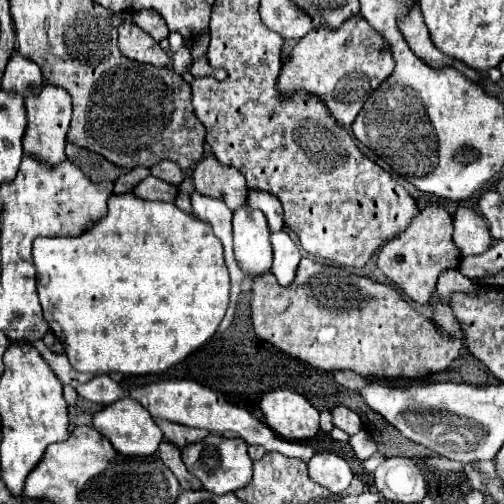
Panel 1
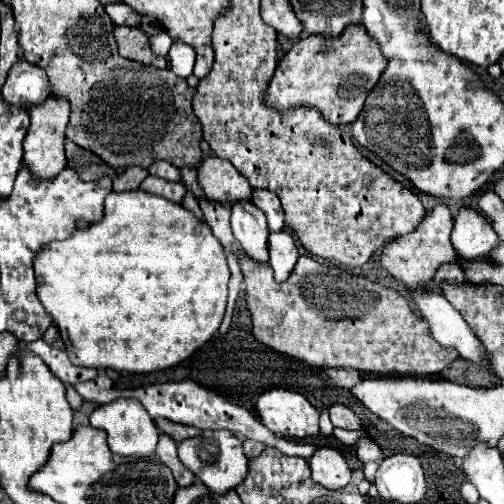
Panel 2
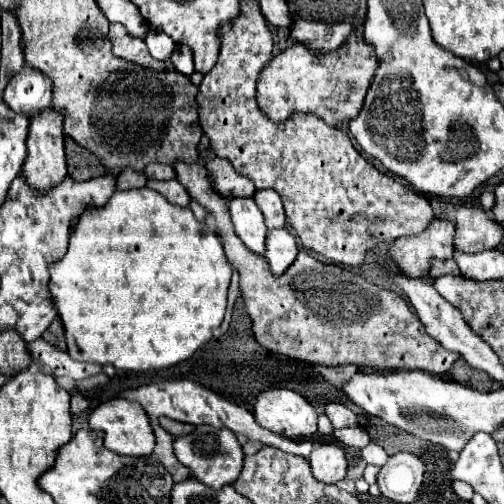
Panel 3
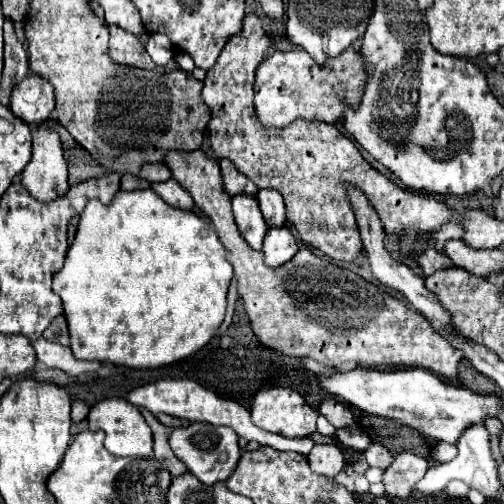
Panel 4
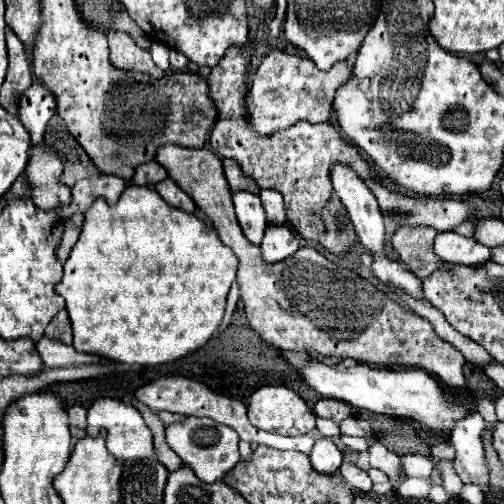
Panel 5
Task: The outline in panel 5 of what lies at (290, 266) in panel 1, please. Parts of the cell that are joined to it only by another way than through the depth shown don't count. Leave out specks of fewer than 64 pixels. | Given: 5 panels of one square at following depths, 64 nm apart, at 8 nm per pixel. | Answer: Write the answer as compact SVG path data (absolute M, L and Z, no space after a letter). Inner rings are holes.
M268 226L260 248L266 262L280 262L292 256L300 246L294 232L288 226Z

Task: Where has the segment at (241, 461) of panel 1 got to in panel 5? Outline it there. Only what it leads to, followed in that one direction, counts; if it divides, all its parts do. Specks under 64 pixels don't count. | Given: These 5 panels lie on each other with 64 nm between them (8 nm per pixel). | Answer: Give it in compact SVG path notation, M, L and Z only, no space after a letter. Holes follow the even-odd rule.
M186 416L182 422L166 426L166 440L170 448L184 460L186 466L194 470L194 474L202 482L216 482L226 476L236 464L238 464L238 436L232 432L232 428L224 424L216 424L214 420L208 418L196 418L196 416Z

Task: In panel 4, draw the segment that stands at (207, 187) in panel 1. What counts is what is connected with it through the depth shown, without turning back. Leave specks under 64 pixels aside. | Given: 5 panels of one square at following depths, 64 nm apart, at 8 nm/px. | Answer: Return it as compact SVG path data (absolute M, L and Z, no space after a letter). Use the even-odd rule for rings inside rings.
M220 160L220 170L222 170L222 176L224 176L224 188L230 196L234 194L252 194L256 196L258 188L254 186L252 180L248 180L242 172L236 170L236 166L230 162L230 160Z

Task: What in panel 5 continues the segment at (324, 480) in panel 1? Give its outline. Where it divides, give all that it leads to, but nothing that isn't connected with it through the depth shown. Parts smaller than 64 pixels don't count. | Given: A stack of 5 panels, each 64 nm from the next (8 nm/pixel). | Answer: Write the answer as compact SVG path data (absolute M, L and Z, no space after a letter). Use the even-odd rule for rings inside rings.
M322 438L322 440L316 440L312 452L308 454L310 456L310 462L312 462L312 468L316 472L322 472L322 474L332 474L340 468L342 464L342 452L338 450L338 446L328 440L328 438Z

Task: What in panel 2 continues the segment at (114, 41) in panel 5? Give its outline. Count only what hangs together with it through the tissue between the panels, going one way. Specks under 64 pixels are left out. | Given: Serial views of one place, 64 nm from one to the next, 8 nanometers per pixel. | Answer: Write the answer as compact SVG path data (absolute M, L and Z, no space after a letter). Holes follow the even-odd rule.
M114 26L114 38L118 42L118 54L128 60L136 60L142 64L166 66L166 60L160 60L152 54L148 46L148 36L138 28L128 26Z

